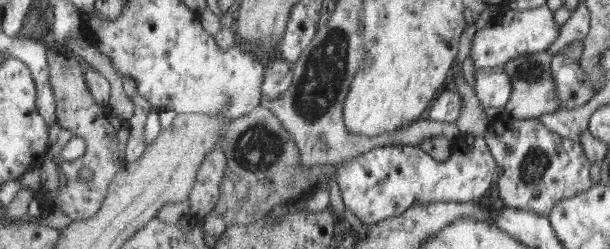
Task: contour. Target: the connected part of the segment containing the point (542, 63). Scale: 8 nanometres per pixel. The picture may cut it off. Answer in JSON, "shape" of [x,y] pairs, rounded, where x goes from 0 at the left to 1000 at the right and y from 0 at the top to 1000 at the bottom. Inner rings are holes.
{"shape":[[[900,209],[861,217],[838,249],[831,249],[820,281],[828,281],[838,309],[839,365],[836,402],[825,426],[823,454],[841,478],[882,478],[907,458],[921,434],[915,406],[913,345],[908,313],[908,233]]]}

